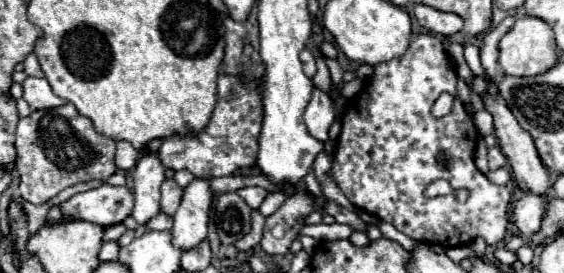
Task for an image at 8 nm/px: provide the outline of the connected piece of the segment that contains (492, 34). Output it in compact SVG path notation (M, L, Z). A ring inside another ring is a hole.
M506 16L500 26L490 28L482 36L482 68L484 68L486 76L490 78L490 92L494 92L494 82L498 82L498 80L502 80L502 76L506 76L506 72L502 72L502 66L498 64L498 40L502 40L502 36L506 32L510 32L516 18L518 16Z

